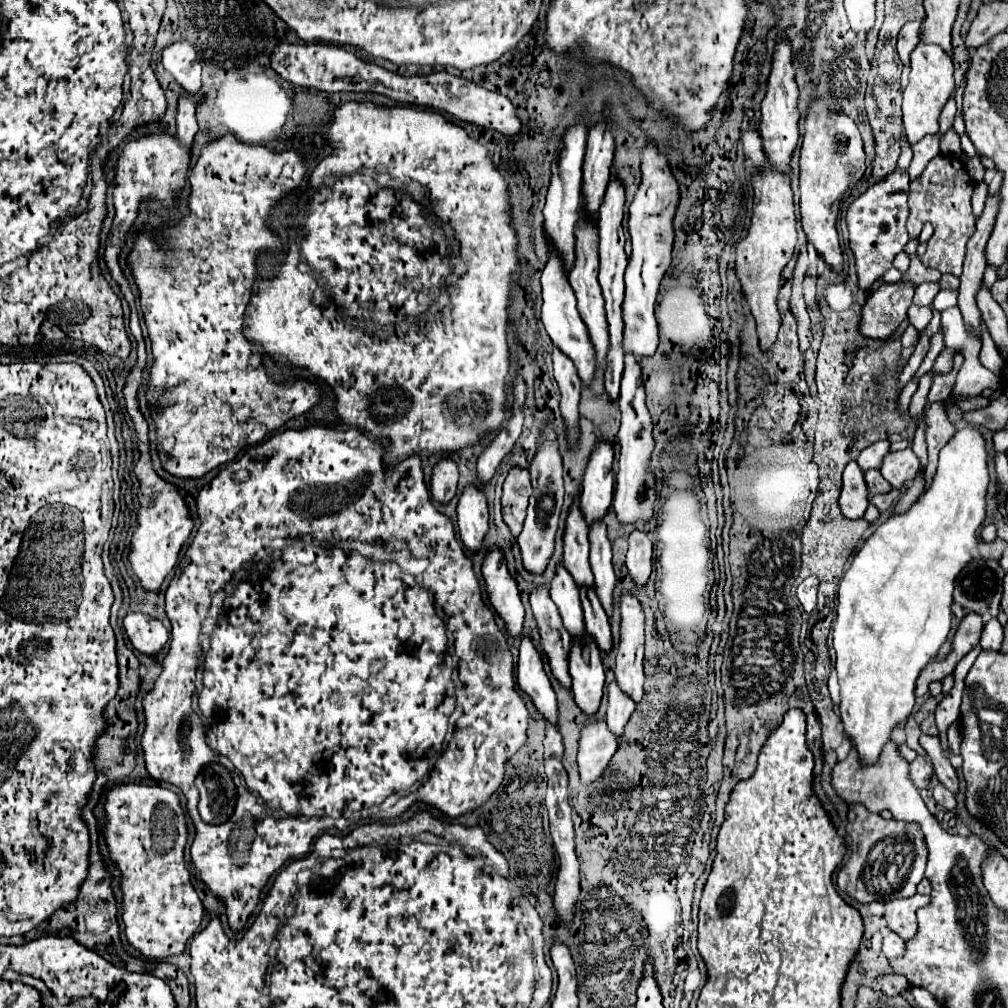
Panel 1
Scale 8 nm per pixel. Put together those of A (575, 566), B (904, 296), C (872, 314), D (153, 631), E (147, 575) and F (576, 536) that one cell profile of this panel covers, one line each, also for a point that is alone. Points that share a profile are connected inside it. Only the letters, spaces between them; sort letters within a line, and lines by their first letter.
A F
B C
D
E

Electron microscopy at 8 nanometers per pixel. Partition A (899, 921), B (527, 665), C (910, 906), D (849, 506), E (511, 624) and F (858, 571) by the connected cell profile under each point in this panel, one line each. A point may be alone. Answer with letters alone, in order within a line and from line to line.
A C
B
D
E
F

